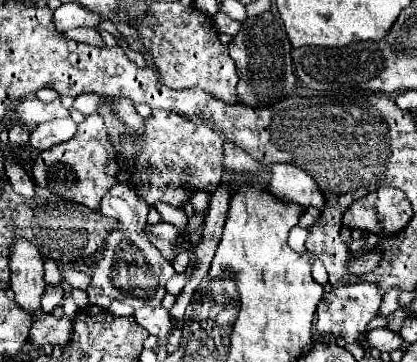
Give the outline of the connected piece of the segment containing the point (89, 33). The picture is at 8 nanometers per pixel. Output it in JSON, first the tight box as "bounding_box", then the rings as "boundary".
{"bounding_box":[64,28,106,48],"boundary":[[[74,28],[74,30],[68,30],[64,36],[70,38],[70,40],[74,40],[74,42],[84,42],[84,44],[100,46],[100,48],[106,46],[104,40],[102,40],[102,36],[94,28]]]}

